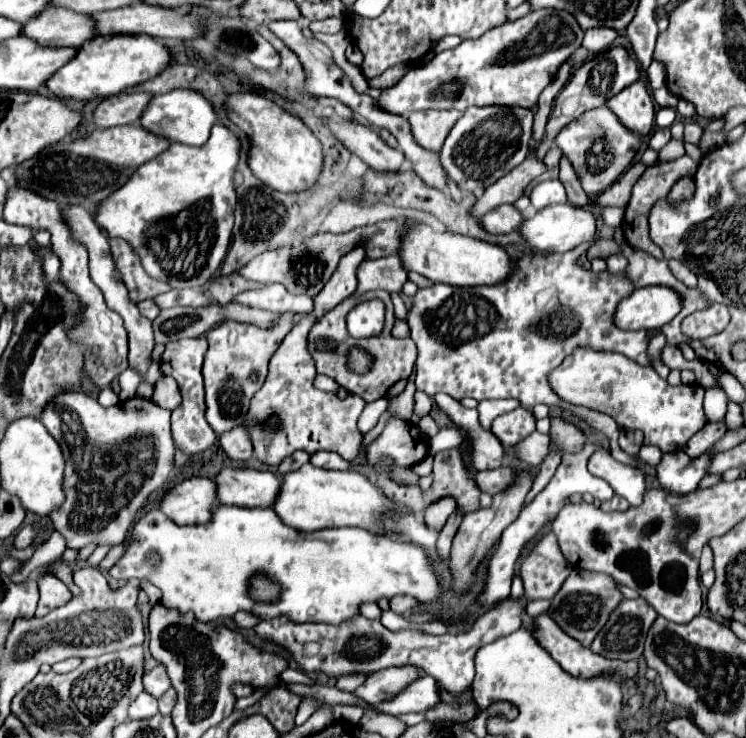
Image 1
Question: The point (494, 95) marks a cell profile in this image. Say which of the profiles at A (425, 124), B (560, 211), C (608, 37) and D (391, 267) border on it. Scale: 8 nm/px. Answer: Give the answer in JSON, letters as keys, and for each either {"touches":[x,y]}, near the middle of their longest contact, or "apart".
{"A":{"touches":[435,109]},"B":"apart","C":{"touches":[583,37]},"D":"apart"}

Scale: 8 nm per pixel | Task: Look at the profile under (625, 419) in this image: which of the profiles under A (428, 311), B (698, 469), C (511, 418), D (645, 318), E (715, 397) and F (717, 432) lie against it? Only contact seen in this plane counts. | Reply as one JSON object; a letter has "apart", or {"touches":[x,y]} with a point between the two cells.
{"A":{"touches":[583,405]},"B":{"touches":[673,451]},"C":"apart","D":"apart","E":{"touches":[703,406]},"F":{"touches":[694,434]}}

